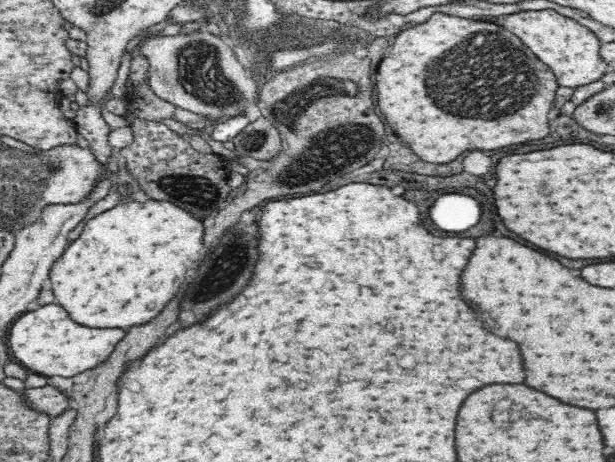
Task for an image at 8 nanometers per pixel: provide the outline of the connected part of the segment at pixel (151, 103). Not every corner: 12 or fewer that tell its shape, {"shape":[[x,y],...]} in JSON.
{"shape":[[148,81],[126,94],[126,110],[160,122],[176,106],[159,98]]}

